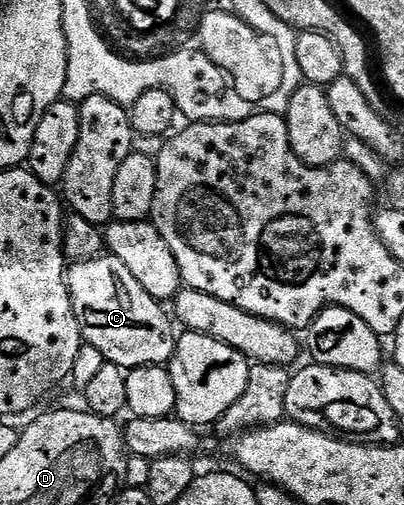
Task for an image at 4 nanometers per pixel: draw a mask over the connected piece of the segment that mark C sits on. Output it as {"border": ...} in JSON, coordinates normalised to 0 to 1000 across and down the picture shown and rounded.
{"border":[[[255,501],[240,513],[173,521],[163,539],[173,594],[203,646],[210,677],[248,691],[265,719],[304,731],[411,723],[431,705],[436,640],[394,594],[379,592],[317,541],[317,525],[282,505]]]}

